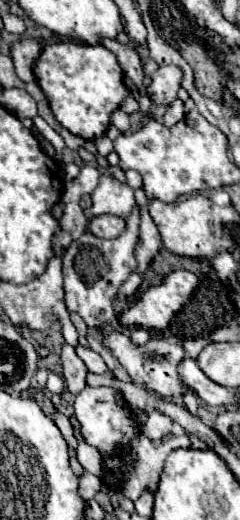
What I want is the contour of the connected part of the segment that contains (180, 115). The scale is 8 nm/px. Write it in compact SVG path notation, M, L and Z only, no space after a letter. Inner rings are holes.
M176 99L168 109L166 109L166 115L164 115L164 125L166 127L174 127L178 121L184 119L184 105L180 99Z

